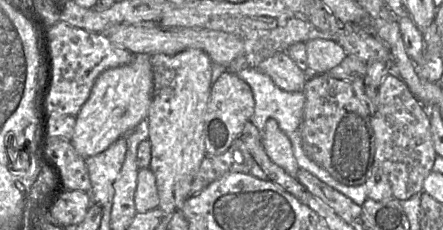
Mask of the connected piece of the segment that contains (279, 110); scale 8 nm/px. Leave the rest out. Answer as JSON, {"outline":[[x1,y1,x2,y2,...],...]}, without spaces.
{"outline":[[245,67,241,71,235,73,240,79,245,81,251,88,254,100,255,108,254,114,251,118,251,122,255,127,262,132,265,127,265,123,269,118,274,119,280,129,288,137,295,159,297,160,300,169,310,172,312,175,317,177,319,180,325,184,336,189,349,199,351,199,355,204,362,205,367,199,367,188,364,184,359,186,346,186,335,180,327,171,325,171,318,164,313,162,305,153,302,146,302,139,300,135,300,125,303,118,303,109,305,104,305,96,303,92,288,92,279,87,277,87,273,81,265,75,263,72,259,71,255,67]]}

